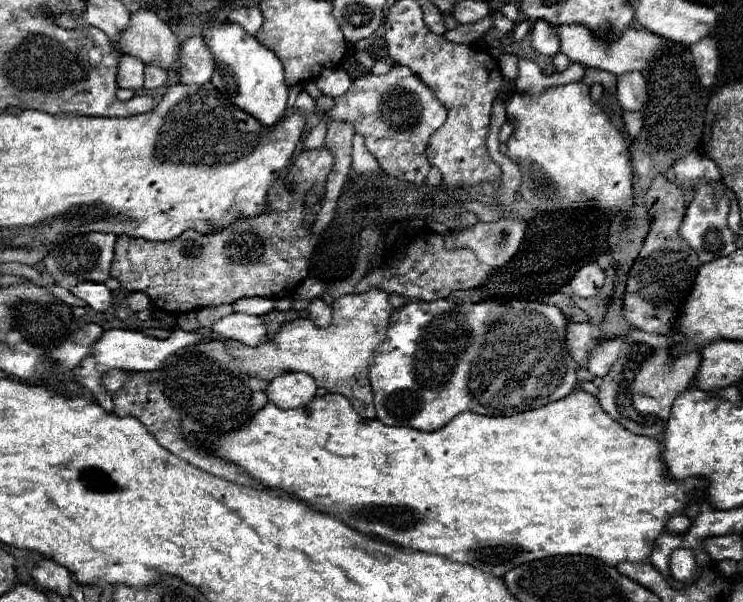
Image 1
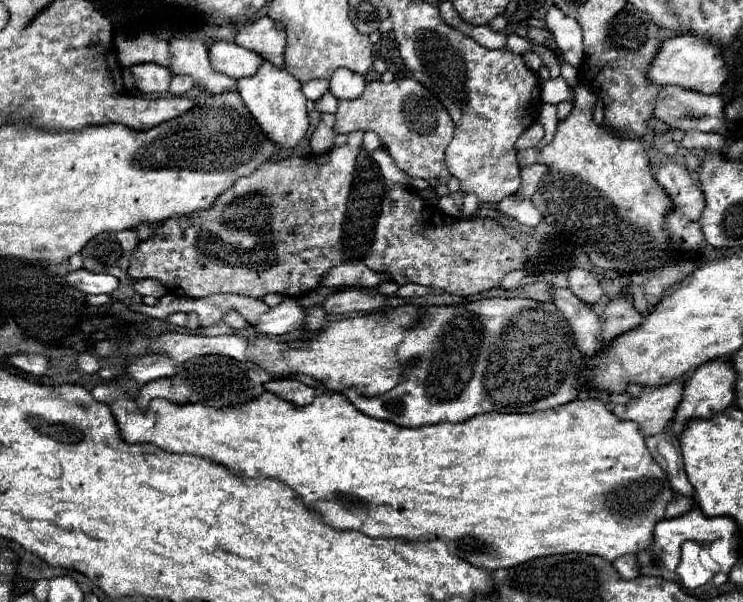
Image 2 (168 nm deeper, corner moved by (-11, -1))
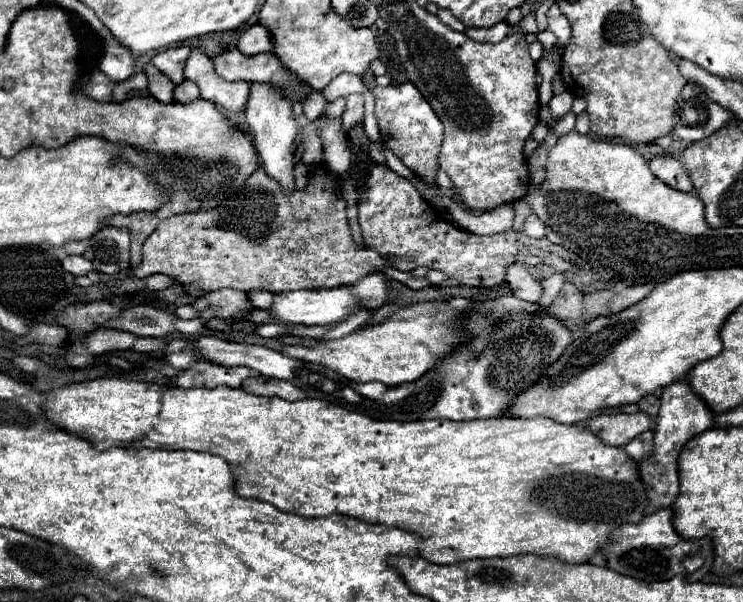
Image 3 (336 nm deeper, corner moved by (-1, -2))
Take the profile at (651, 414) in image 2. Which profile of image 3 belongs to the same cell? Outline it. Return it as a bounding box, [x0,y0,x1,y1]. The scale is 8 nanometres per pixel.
[587,412,651,446]

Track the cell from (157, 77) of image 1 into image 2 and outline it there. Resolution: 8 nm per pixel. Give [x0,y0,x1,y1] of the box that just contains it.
[171,75,195,95]

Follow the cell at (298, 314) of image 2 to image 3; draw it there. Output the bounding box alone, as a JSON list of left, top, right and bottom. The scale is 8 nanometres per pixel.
[269,286,357,326]

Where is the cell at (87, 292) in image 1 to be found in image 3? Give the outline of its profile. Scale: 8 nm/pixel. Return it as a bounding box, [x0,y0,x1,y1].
[63,256,95,276]

